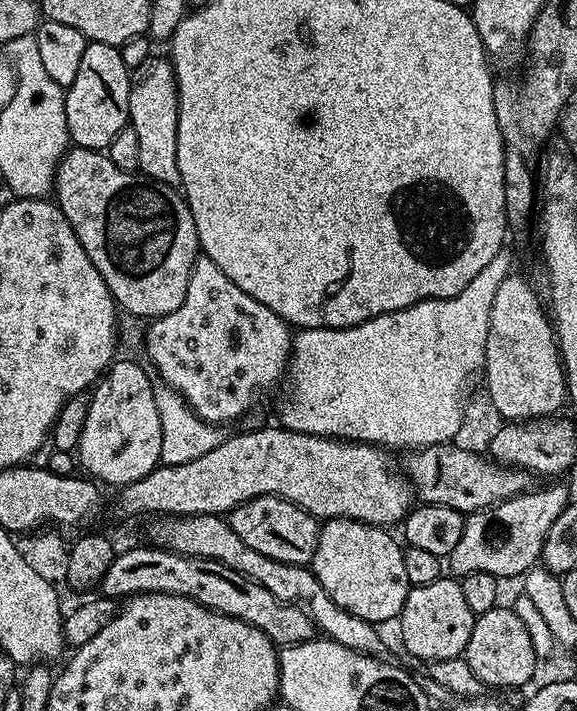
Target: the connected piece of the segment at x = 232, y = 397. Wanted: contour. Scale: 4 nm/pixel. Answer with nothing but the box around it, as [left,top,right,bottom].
[142,254,294,426]

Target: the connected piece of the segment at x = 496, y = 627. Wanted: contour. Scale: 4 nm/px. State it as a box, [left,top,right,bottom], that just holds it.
[462,606,538,690]

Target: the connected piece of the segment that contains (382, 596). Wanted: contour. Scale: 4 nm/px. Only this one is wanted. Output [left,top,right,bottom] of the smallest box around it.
[311,516,409,625]

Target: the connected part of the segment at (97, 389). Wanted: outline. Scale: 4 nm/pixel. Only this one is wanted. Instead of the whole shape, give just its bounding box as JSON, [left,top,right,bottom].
[78,359,162,486]

